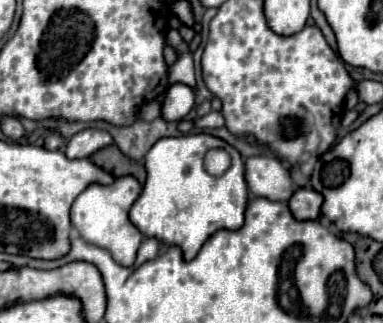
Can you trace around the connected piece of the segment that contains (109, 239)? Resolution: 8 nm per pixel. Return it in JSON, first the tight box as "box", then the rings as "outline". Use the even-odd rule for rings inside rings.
{"box":[70,175,144,267],"outline":[[[130,175],[116,179],[112,185],[92,183],[76,197],[70,211],[72,227],[80,233],[80,237],[90,245],[106,249],[114,257],[114,261],[124,267],[130,267],[136,261],[136,251],[144,239],[144,235],[128,219],[128,211],[132,203],[138,199],[140,191],[140,183]]]}

